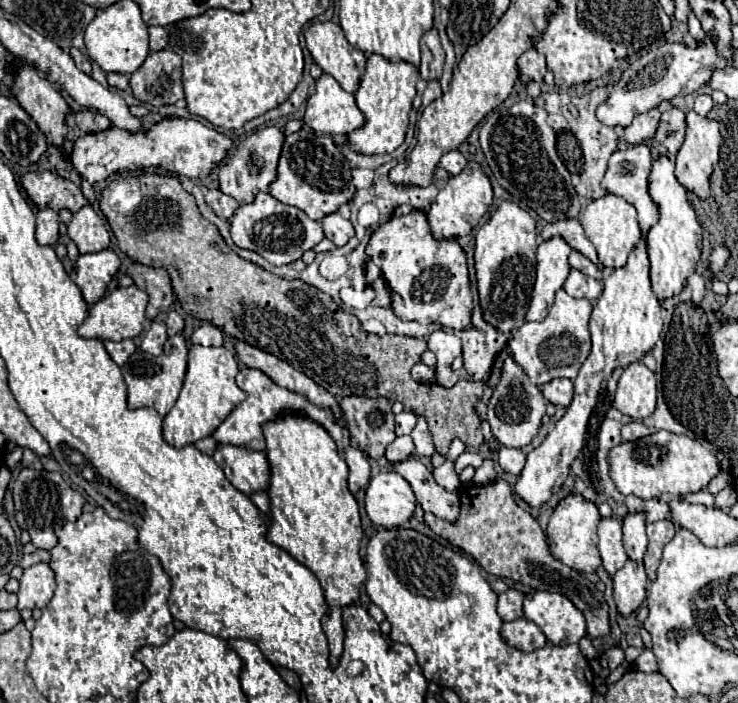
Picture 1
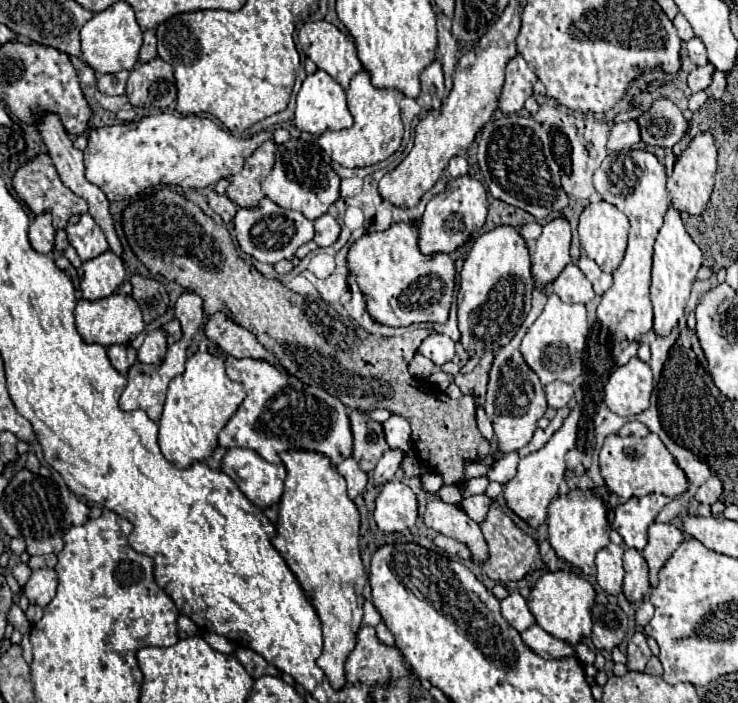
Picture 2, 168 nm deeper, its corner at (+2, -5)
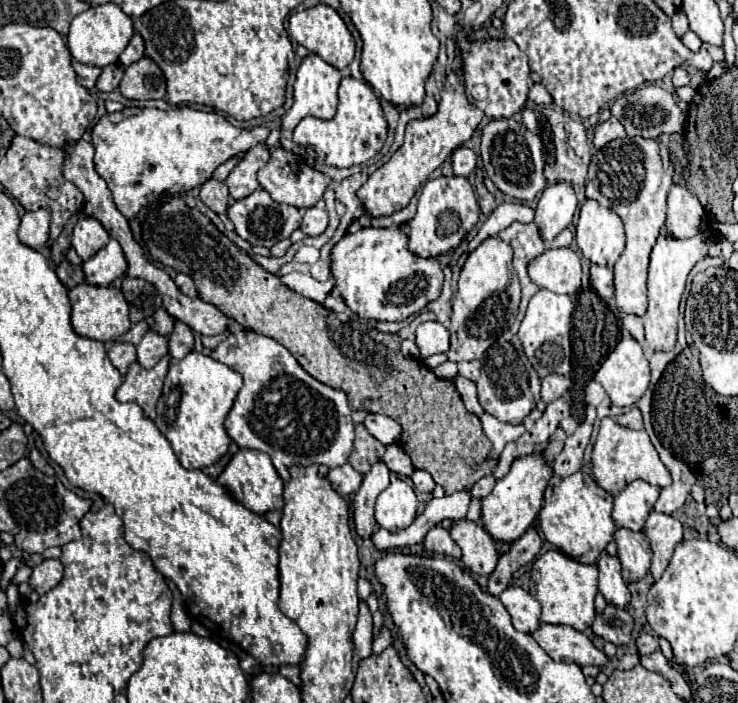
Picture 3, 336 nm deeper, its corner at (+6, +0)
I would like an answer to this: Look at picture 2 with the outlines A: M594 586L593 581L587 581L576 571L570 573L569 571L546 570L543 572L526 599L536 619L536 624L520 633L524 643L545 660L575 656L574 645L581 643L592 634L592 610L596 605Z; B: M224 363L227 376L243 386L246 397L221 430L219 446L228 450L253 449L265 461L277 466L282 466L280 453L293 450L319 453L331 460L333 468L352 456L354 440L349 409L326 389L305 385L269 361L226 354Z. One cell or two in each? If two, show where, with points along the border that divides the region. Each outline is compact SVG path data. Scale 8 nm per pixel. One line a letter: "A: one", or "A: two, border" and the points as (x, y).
A: two, border (536, 624), (554, 636), (563, 638), (573, 645)
B: one

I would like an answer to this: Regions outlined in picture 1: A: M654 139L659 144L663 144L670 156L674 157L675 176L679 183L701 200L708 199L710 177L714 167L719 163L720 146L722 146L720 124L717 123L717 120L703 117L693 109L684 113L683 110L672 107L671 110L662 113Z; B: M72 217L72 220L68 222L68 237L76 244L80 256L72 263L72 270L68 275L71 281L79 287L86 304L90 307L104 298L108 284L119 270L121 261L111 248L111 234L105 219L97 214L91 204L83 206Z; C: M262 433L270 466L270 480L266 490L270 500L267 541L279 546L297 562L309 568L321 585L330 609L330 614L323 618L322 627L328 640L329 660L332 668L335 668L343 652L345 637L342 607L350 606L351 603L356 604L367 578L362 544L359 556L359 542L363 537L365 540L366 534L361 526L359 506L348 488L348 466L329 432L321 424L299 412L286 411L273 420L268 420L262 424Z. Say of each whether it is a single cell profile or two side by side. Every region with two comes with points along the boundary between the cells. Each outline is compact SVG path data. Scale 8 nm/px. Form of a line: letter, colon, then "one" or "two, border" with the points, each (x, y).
A: two, border (686, 113), (684, 138), (674, 157)
B: two, border (110, 248), (95, 251), (80, 254)
C: one

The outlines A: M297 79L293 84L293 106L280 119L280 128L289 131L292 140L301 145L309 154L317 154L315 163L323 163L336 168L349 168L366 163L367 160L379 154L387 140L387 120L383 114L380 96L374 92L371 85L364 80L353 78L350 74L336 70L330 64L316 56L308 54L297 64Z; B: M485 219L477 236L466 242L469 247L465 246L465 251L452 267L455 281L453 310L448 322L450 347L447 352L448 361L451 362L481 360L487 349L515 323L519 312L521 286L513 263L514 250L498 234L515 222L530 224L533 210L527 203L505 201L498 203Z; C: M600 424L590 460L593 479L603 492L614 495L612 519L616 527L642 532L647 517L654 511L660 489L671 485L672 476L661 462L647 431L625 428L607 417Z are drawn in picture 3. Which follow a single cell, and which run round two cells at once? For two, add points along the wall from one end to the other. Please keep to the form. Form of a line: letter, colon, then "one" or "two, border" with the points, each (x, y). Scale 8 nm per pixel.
A: two, border (343, 73), (337, 88), (337, 107), (334, 116), (328, 120), (306, 116), (290, 132)
B: two, border (497, 235), (485, 237), (463, 259), (459, 267), (459, 274), (455, 280)
C: two, border (659, 489), (644, 479), (635, 479), (614, 495)

